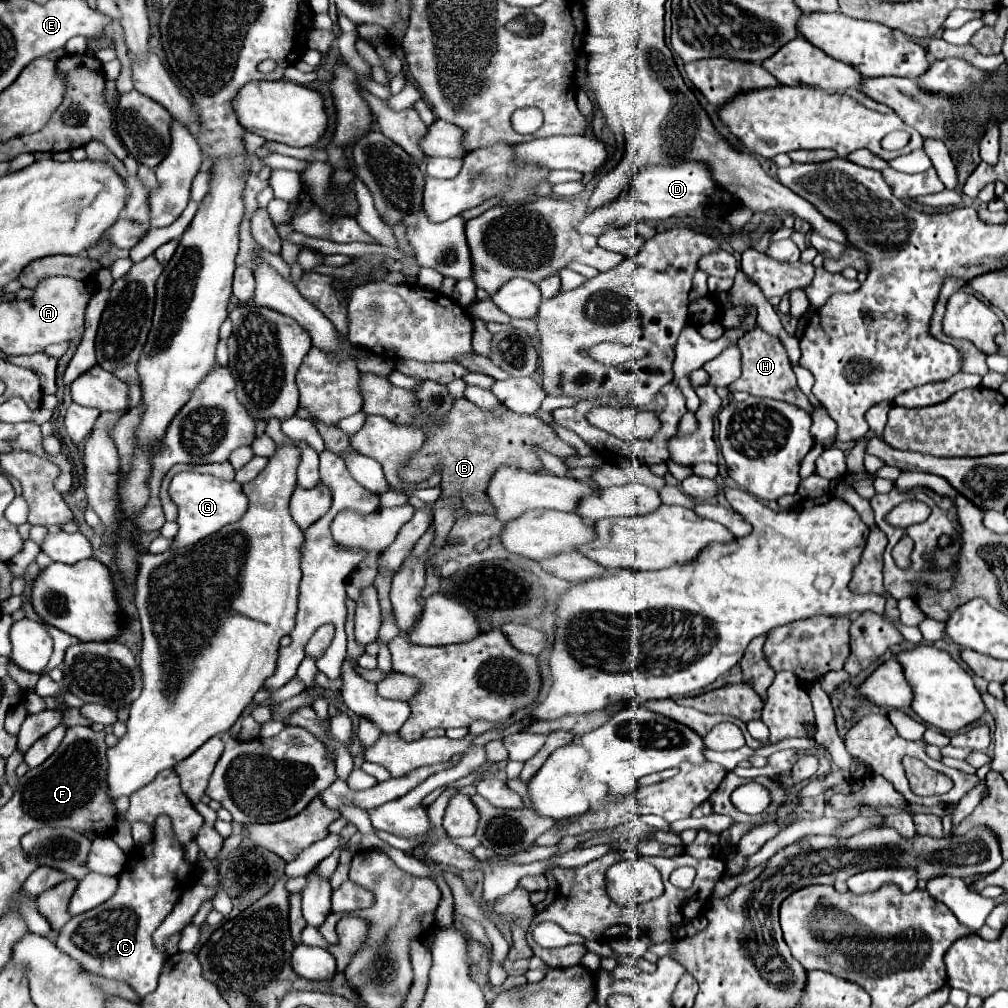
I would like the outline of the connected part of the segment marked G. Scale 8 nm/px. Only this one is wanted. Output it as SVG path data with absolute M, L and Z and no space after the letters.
M182 471L174 475L170 483L170 497L178 505L178 525L180 525L180 531L174 537L170 549L180 549L198 543L200 539L220 531L224 525L238 521L248 507L248 497L244 495L240 483L222 481L214 475L194 471Z

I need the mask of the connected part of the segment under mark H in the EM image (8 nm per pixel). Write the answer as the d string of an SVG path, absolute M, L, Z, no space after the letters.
M752 327L740 341L738 341L738 349L742 351L742 375L738 381L734 381L728 389L730 391L746 391L754 397L770 397L770 399L778 399L790 405L796 405L804 411L810 411L810 415L814 413L814 407L808 403L806 395L800 391L798 383L796 383L796 375L792 371L792 365L788 361L788 355L782 347L782 343L776 337L770 337L766 331Z

